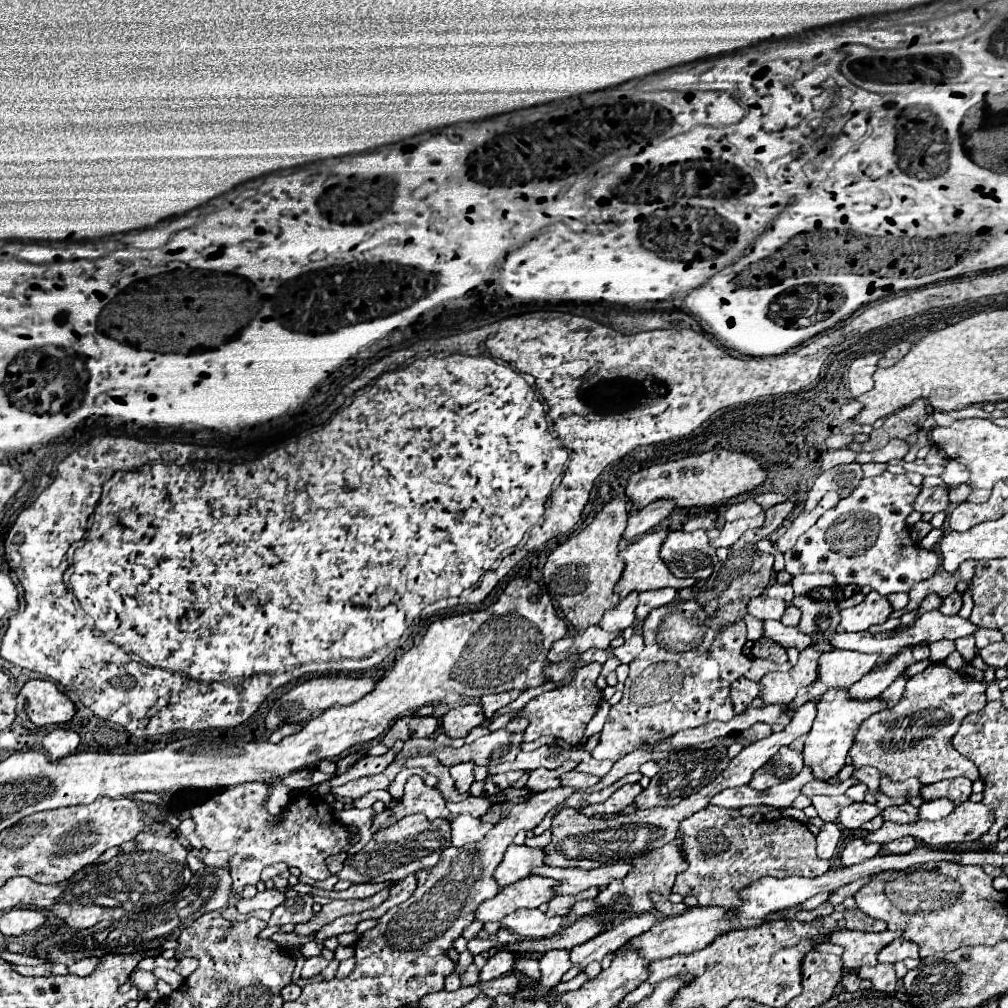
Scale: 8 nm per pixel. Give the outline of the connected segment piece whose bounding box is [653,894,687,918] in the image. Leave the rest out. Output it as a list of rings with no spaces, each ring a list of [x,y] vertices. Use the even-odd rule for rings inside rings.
[[[653,894],[653,902],[655,902],[655,910],[665,916],[665,918],[671,918],[671,916],[679,916],[687,910],[687,906],[681,902],[681,904],[671,904],[667,898],[661,898],[657,894]]]

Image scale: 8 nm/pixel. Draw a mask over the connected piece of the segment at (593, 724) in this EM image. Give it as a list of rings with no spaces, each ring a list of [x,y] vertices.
[[[603,700],[601,702],[594,717],[590,720],[589,724],[587,725],[585,736],[583,737],[583,740],[581,740],[581,744],[578,744],[577,746],[572,746],[572,750],[576,751],[581,749],[581,747],[588,741],[588,739],[592,735],[601,732],[605,720],[609,714],[610,708],[611,706],[608,704],[606,700]]]

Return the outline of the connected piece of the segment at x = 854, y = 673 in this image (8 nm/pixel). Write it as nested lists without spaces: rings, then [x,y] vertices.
[[[833,650],[821,654],[815,682],[799,688],[795,700],[787,704],[787,712],[795,712],[807,700],[823,696],[829,688],[849,688],[853,682],[865,676],[877,662],[877,654],[861,654],[849,650]]]

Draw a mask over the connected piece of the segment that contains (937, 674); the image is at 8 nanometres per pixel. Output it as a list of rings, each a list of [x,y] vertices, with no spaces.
[[[943,662],[927,666],[923,672],[907,680],[903,698],[895,708],[877,712],[861,722],[849,750],[853,756],[853,766],[875,766],[881,774],[887,774],[895,782],[911,776],[919,778],[921,784],[933,784],[957,776],[977,780],[977,766],[951,746],[951,738],[967,714],[981,710],[987,704],[985,688],[985,682],[977,682],[973,678],[967,680],[963,674],[951,670]]]

